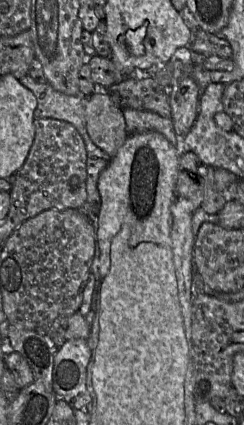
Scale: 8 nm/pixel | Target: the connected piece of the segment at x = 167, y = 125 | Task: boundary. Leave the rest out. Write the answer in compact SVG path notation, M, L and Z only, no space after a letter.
M122 108L126 128L129 133L155 131L162 134L171 144L176 146L177 136L171 118L163 118L156 113Z

